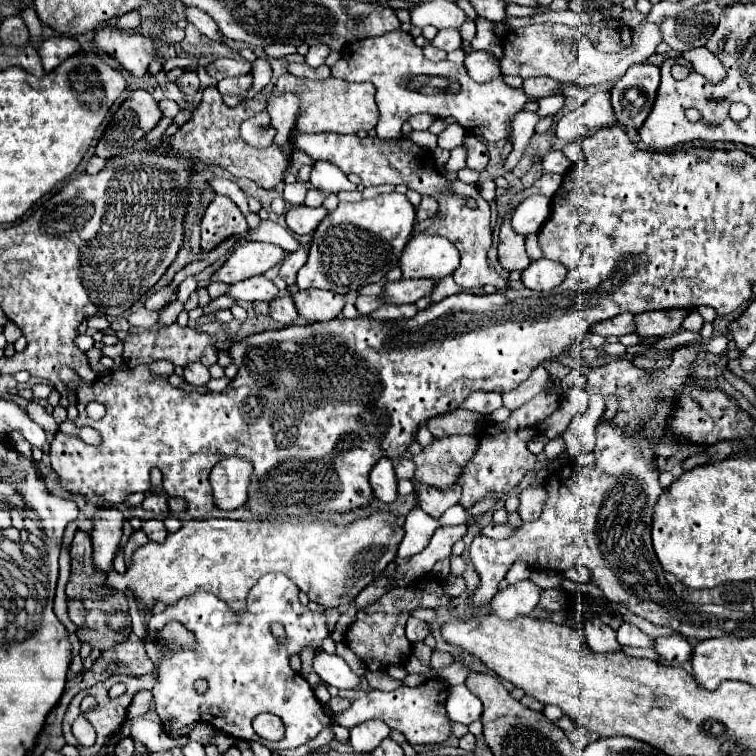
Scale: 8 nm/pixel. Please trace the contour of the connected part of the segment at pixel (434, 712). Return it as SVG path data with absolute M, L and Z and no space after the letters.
M428 680L428 682L424 682L416 688L400 686L392 692L372 690L366 696L354 700L354 704L348 710L338 712L338 714L334 714L330 710L330 706L326 704L326 712L330 714L330 718L336 724L340 724L348 730L366 722L366 720L378 718L384 724L388 724L390 728L400 730L410 744L438 744L438 742L444 742L450 736L450 720L448 720L448 714L446 714L446 708L444 708L444 702L446 702L446 696L448 696L446 692L448 692L448 688L444 688L444 684L440 684L436 680Z

